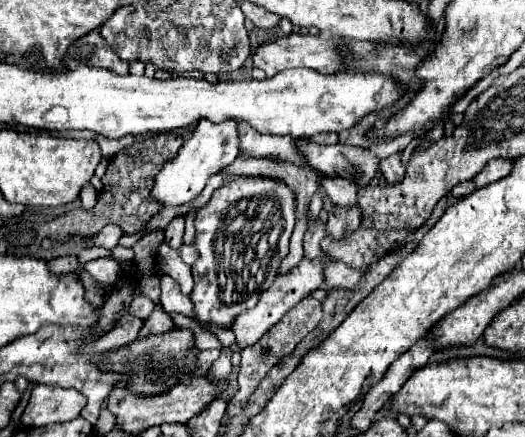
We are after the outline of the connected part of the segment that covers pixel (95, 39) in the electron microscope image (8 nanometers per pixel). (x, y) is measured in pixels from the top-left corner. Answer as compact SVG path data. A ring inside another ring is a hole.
M90 31L78 43L72 43L66 53L66 67L78 69L80 65L94 65L94 67L106 67L118 75L128 73L130 63L122 61L116 51L106 45L104 37L98 31Z

